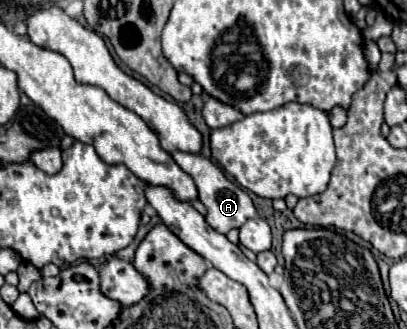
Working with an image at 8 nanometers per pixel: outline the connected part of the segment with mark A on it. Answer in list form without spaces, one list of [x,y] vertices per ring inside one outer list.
[[[174,152],[172,154],[174,162],[192,176],[192,180],[196,182],[198,194],[200,194],[200,202],[208,208],[208,216],[206,222],[220,234],[228,234],[228,230],[232,228],[240,228],[246,220],[256,218],[256,206],[252,204],[248,192],[244,188],[240,188],[238,184],[234,184],[224,172],[218,172],[218,164],[214,164],[212,160],[206,160],[200,154],[184,154],[184,152]]]

